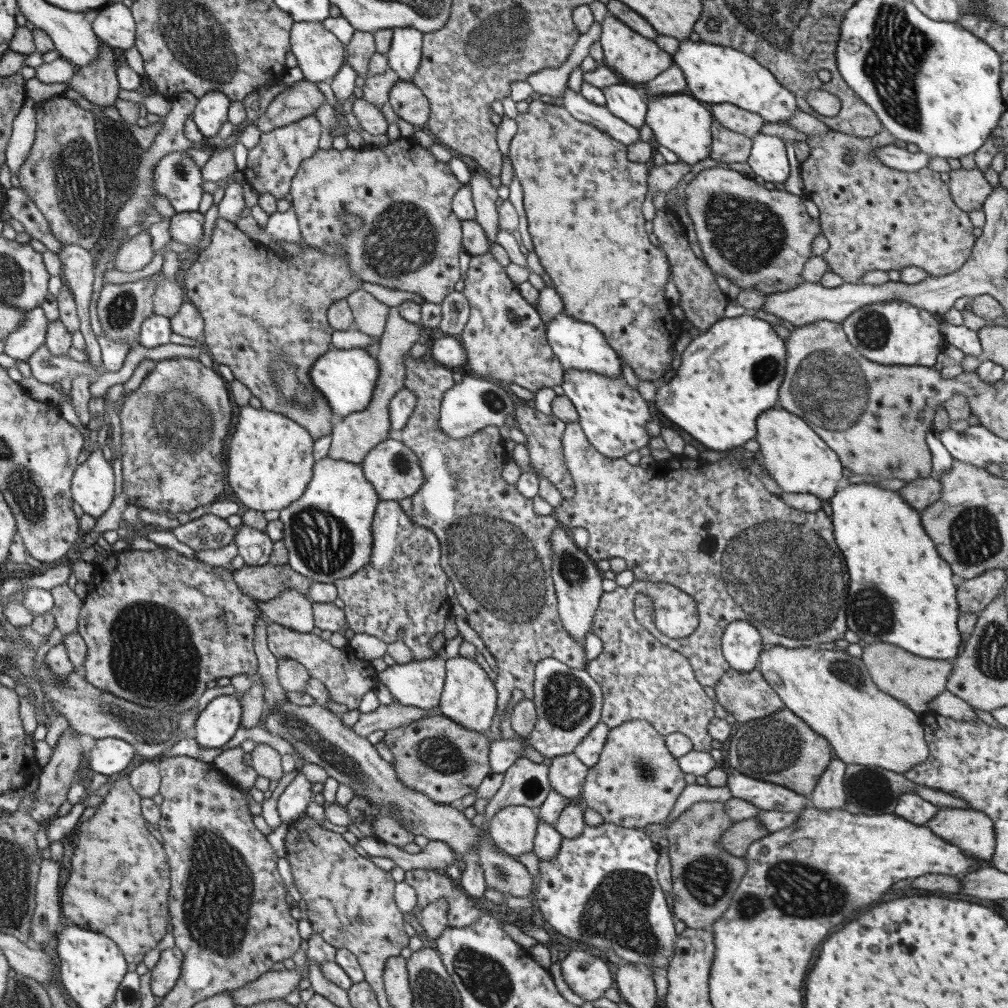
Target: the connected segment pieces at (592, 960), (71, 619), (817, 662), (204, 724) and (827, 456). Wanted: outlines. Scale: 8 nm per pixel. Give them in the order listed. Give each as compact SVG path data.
M570 951L559 963L566 984L585 1002L600 1000L614 984L614 967L590 951Z
M68 584L56 586L50 592L54 600L51 612L54 615L56 630L62 635L78 632L78 618L83 601Z
M772 646L760 654L758 669L774 692L778 693L786 708L814 732L828 739L838 759L847 765L880 767L904 774L928 758L929 748L920 715L893 696L882 692L874 684L869 670L860 658L854 658L846 651Z
M240 694L221 695L212 699L197 716L194 739L206 748L218 748L228 743L241 728L241 712Z
M774 408L756 419L756 440L765 460L765 468L784 492L813 494L828 501L844 483L839 456L812 430L811 425L790 411Z

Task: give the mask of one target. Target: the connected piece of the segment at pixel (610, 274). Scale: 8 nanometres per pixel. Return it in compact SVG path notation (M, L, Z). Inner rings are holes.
M530 100L530 108L526 114L518 114L516 135L510 142L509 158L514 168L514 176L520 181L523 191L523 207L528 221L528 230L532 238L532 244L538 259L548 276L554 283L554 290L561 296L564 303L563 311L576 320L592 324L603 332L607 343L617 352L621 360L629 364L639 381L649 381L655 385L665 380L672 371L669 365L672 362L670 346L674 345L680 335L679 321L672 315L672 303L666 299L664 289L671 273L671 264L662 248L651 244L648 233L644 230L645 218L642 212L643 202L648 192L647 179L649 176L649 165L639 164L628 160L627 146L611 138L608 134L594 128L592 124L576 121L562 106L544 104L540 100Z

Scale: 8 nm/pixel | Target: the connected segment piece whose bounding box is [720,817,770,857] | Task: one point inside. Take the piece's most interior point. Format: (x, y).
(736, 840)

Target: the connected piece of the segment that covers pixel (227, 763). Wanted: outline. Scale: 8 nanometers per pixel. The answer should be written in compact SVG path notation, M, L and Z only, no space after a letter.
M238 746L221 752L213 760L225 777L236 782L242 789L250 789L255 786L259 774L246 761L247 755L242 747Z

